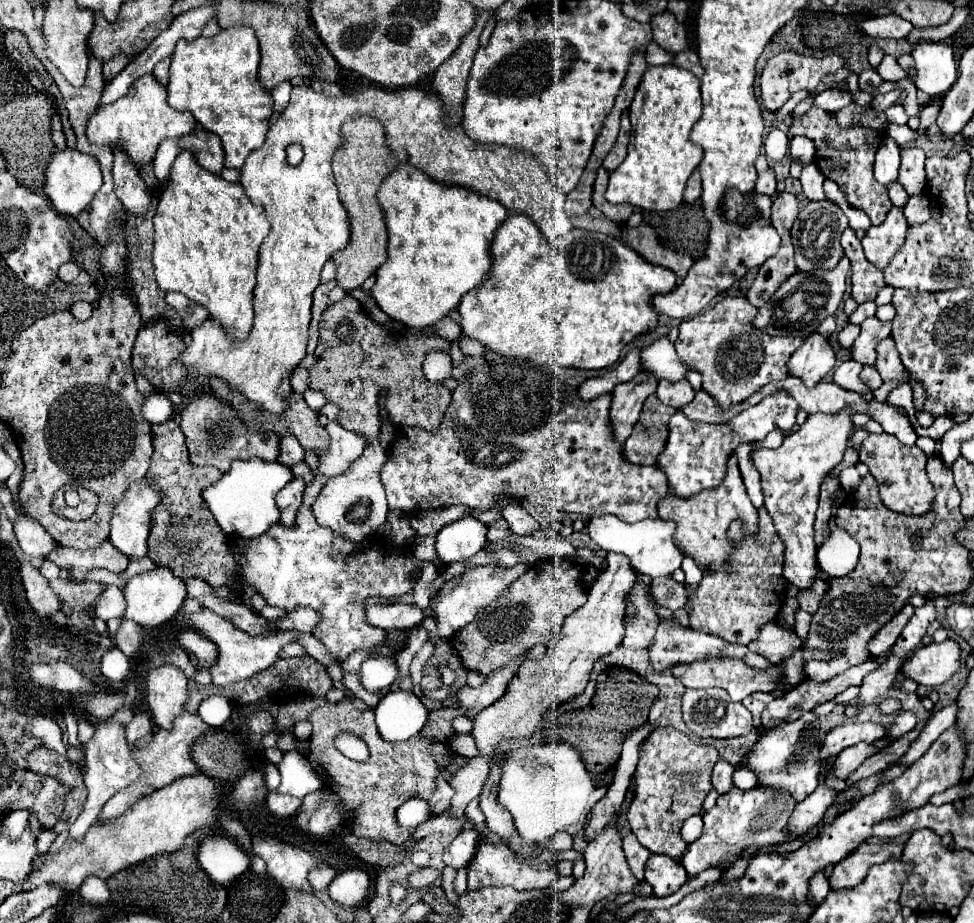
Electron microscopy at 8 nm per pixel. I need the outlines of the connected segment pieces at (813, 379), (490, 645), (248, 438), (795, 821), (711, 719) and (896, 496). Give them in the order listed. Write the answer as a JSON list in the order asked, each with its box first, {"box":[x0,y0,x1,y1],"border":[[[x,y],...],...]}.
[{"box":[788,332,836,388],"border":[[[814,332],[804,338],[804,344],[788,360],[788,376],[800,378],[808,388],[812,388],[834,368],[834,362],[836,354],[832,346],[824,336]]]},{"box":[452,548,602,676],"border":[[[576,548],[572,558],[550,558],[534,562],[526,574],[510,584],[506,594],[492,602],[484,612],[476,614],[472,624],[466,624],[456,636],[452,636],[452,646],[468,670],[476,670],[484,676],[508,662],[516,660],[520,654],[528,652],[534,644],[550,644],[560,638],[564,618],[580,608],[586,600],[588,588],[580,584],[580,572],[586,566],[602,566],[590,548]]]},{"box":[180,392,280,472],"border":[[[212,392],[198,394],[192,402],[188,402],[182,408],[180,428],[186,438],[190,462],[196,466],[216,466],[220,472],[226,472],[232,460],[262,458],[266,462],[274,462],[280,454],[280,440],[276,434],[248,432],[236,410],[232,410],[232,406],[218,400]]]},{"box":[788,784,836,838],"border":[[[818,784],[818,788],[812,792],[812,796],[802,800],[794,808],[790,822],[788,822],[788,830],[790,830],[788,834],[796,834],[796,838],[806,838],[810,828],[820,826],[824,812],[832,804],[834,796],[836,796],[836,792],[826,788],[826,784]]]},{"box":[682,688,752,738],"border":[[[720,688],[686,690],[682,696],[682,714],[686,726],[700,738],[736,738],[746,736],[752,730],[752,714],[742,702],[732,702],[728,692]]]},{"box":[860,434,936,514],"border":[[[868,434],[864,440],[864,448],[860,448],[860,462],[868,466],[874,480],[880,484],[880,500],[886,508],[904,514],[924,514],[932,508],[936,492],[926,476],[928,456],[916,446],[904,446],[892,434]]]}]

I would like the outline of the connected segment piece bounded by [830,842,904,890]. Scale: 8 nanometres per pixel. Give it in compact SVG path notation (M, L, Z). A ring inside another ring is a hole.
M876 842L876 844L862 844L856 852L852 852L846 860L834 866L830 876L830 886L834 890L858 886L874 864L882 864L884 860L900 858L904 844L898 842Z

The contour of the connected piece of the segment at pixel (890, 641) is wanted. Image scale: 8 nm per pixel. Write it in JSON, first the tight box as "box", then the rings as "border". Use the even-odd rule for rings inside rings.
{"box":[868,604,914,656],"border":[[[906,604],[888,624],[884,624],[884,628],[880,628],[880,632],[876,632],[872,642],[868,642],[868,654],[880,656],[880,654],[888,652],[894,646],[894,642],[898,640],[898,634],[902,632],[904,624],[908,624],[912,612],[914,612],[914,606]]]}

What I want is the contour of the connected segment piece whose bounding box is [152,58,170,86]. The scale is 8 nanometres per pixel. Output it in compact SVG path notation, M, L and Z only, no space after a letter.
M166 58L166 60L162 60L156 68L154 68L154 76L156 76L156 80L162 84L162 86L166 86L168 84L168 66L170 66L170 58Z

